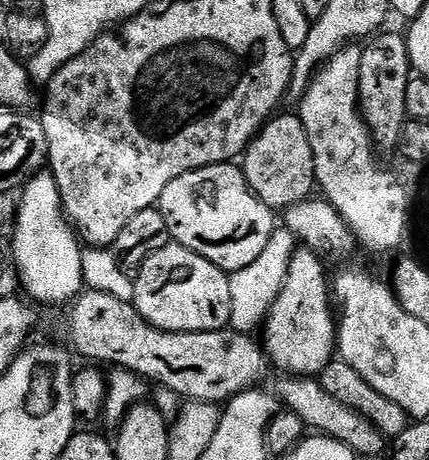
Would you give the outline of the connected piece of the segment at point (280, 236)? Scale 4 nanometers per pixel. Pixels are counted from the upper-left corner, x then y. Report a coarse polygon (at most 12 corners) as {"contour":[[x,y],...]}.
{"contour":[[275,227],[229,275],[229,327],[254,334],[283,288],[297,240]]}

